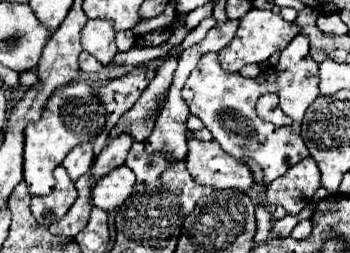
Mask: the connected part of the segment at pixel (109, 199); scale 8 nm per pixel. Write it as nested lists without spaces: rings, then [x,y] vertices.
[[[120,165],[112,169],[92,187],[92,203],[104,211],[116,209],[132,193],[134,181],[136,181],[134,173],[128,165]]]

